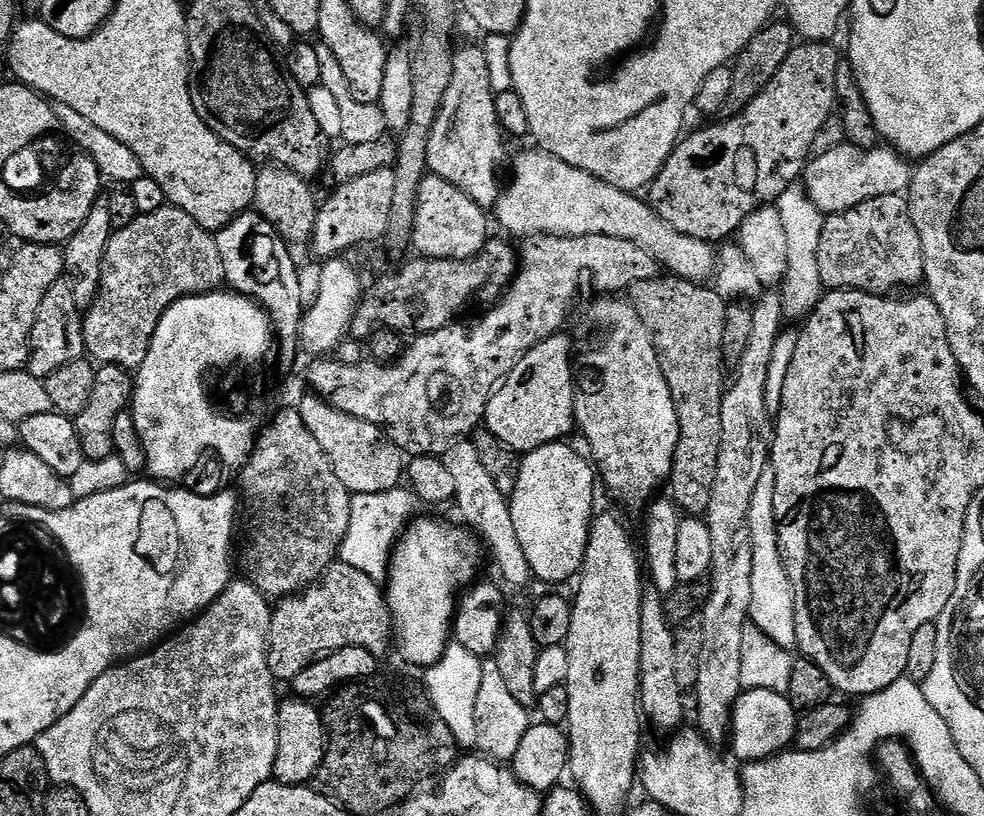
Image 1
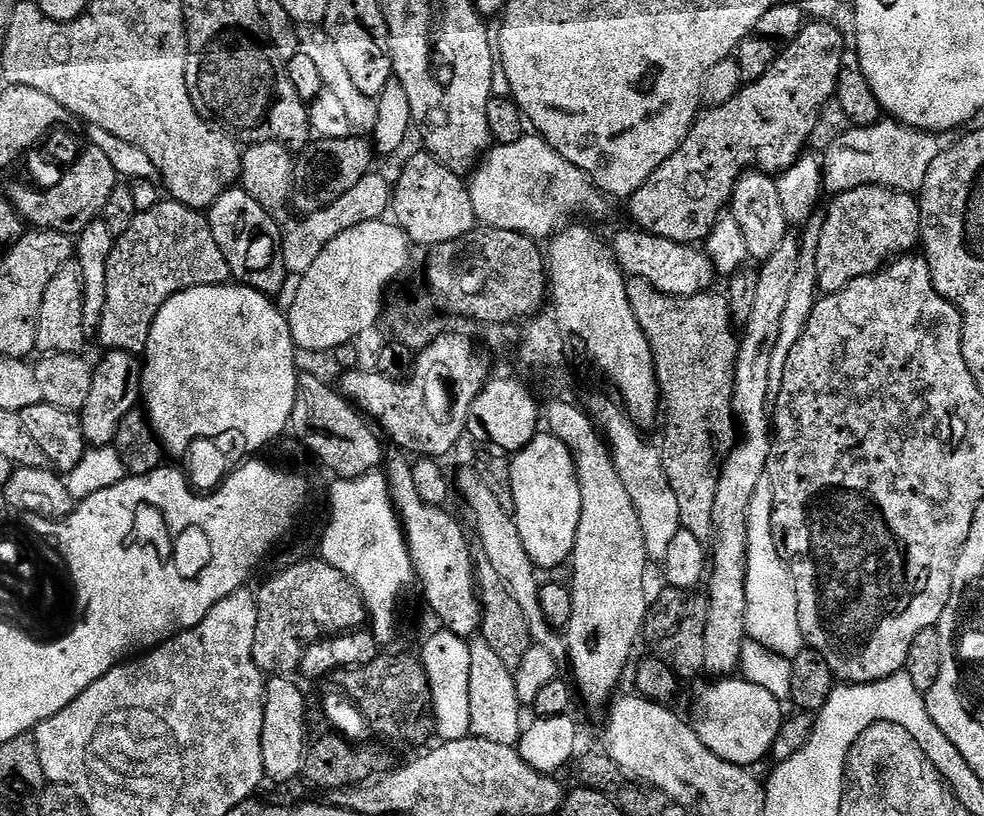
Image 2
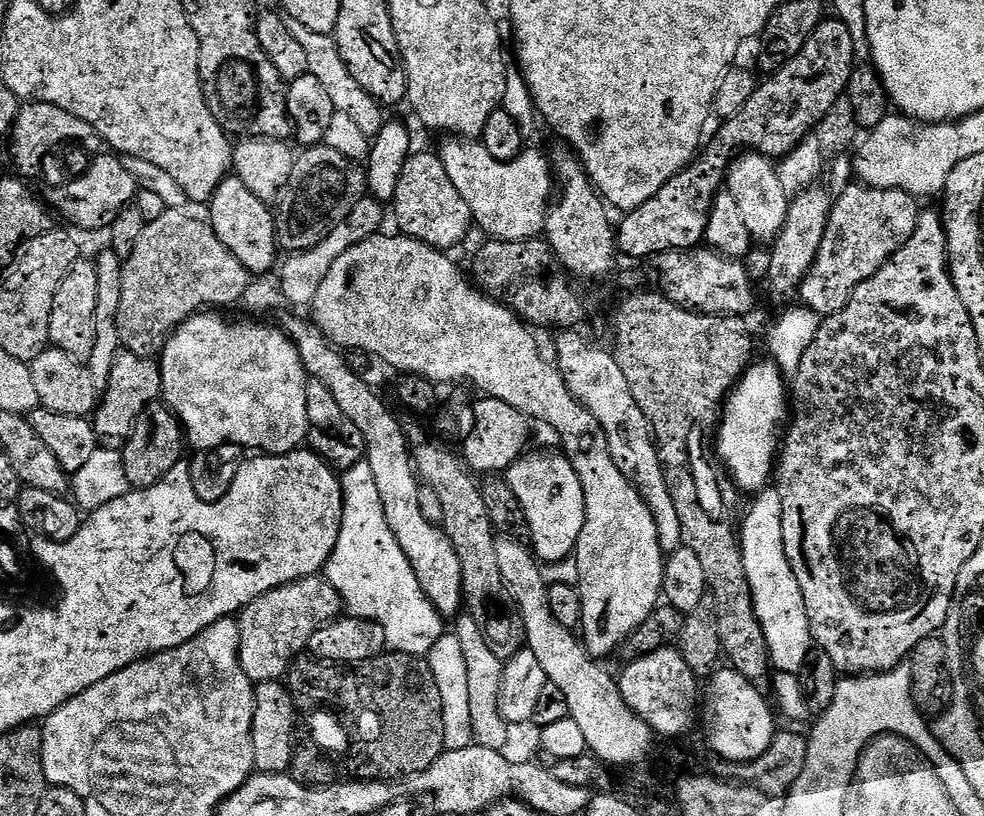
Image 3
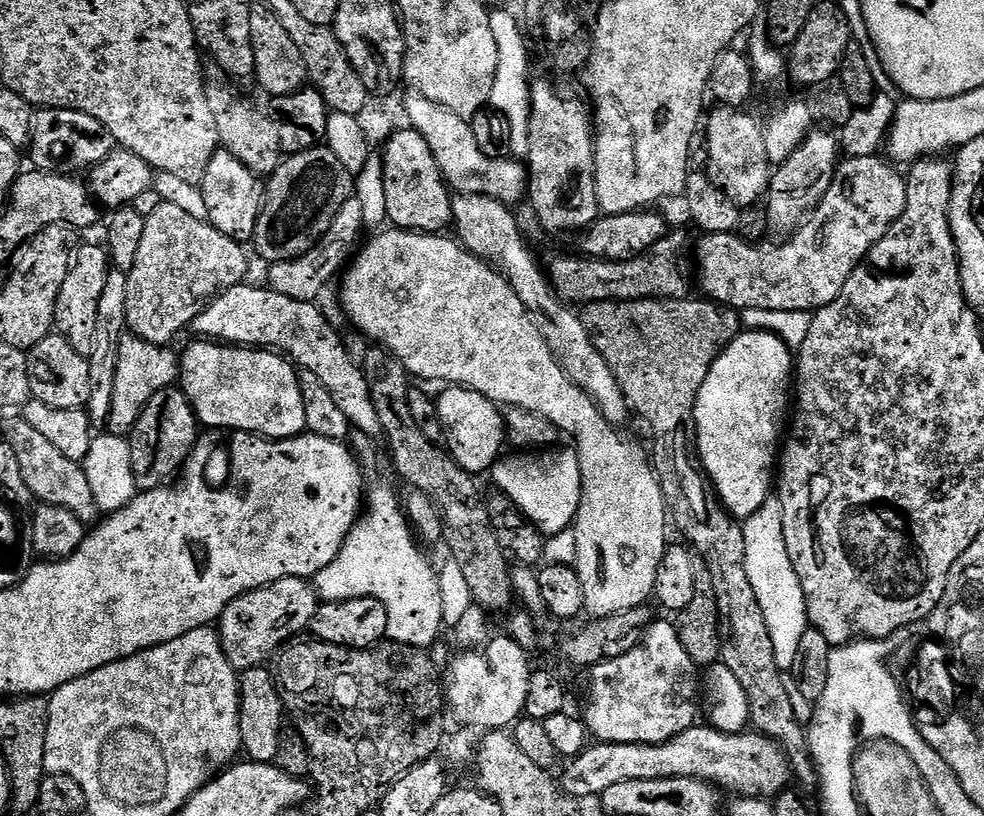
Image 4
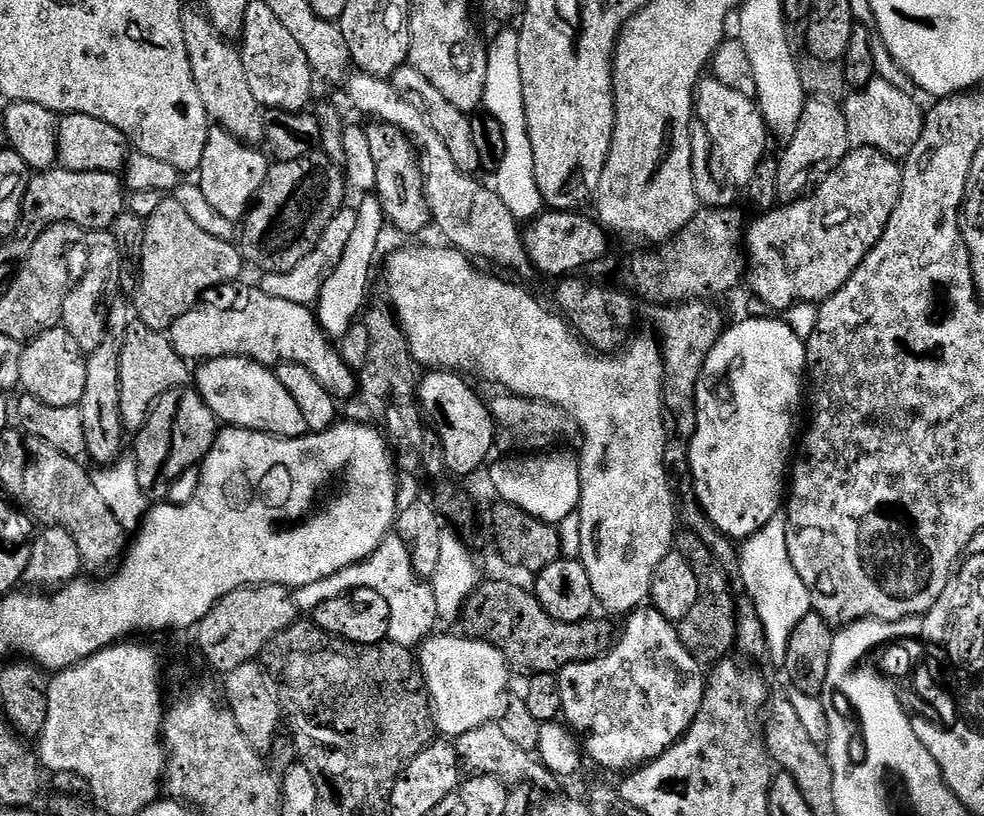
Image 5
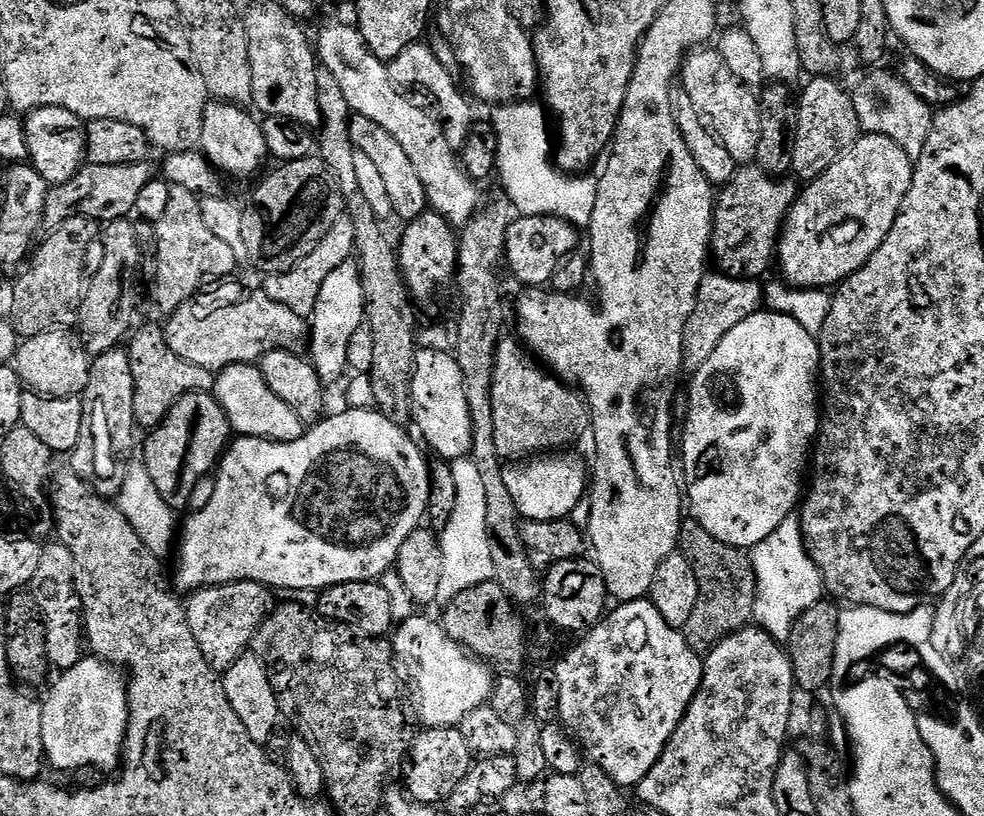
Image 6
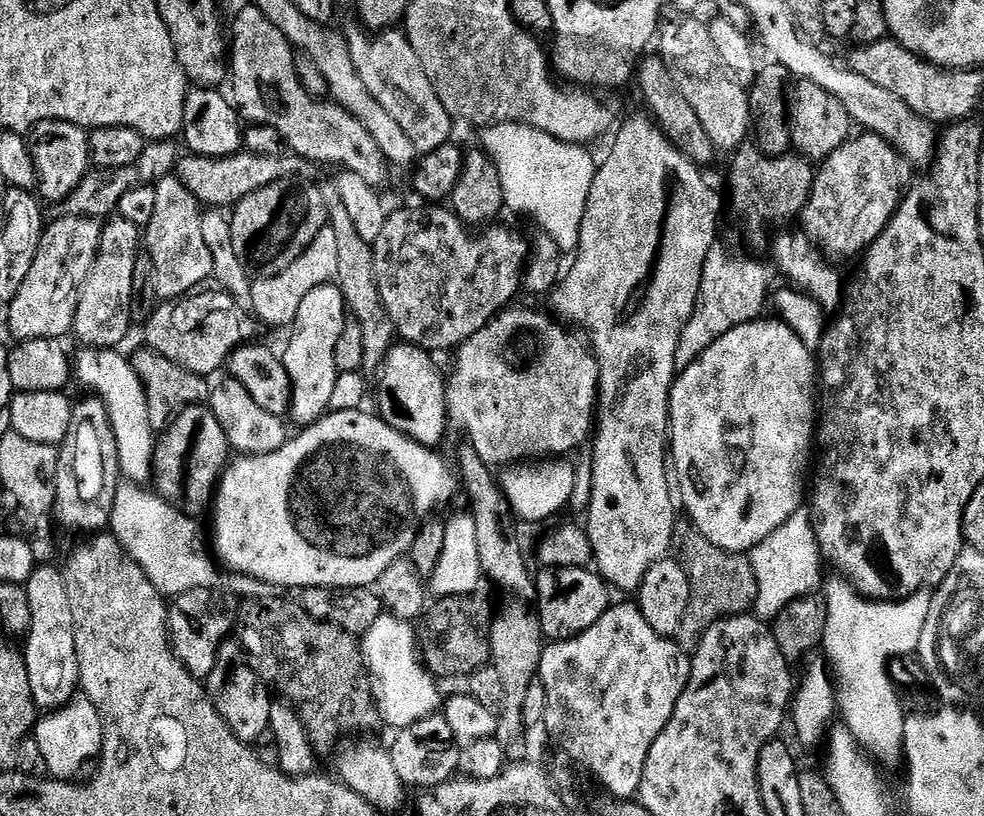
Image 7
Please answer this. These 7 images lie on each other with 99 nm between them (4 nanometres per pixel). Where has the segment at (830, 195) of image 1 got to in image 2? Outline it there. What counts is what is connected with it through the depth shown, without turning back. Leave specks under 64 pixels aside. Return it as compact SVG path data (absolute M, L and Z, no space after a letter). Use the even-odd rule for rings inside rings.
M891 118L881 119L875 124L852 126L830 141L822 153L822 188L828 194L835 194L873 184L912 194L917 191L917 182L924 181L934 158L940 153L936 133L917 132L915 128L905 128Z

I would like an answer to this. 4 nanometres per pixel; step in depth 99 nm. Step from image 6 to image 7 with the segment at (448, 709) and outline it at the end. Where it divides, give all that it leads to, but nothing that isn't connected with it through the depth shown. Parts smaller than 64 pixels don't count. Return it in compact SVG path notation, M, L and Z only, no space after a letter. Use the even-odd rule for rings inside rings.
M381 614L362 636L366 671L374 685L374 699L381 721L399 730L427 716L437 715L442 704L437 677L425 667L418 647L418 632L409 621Z

